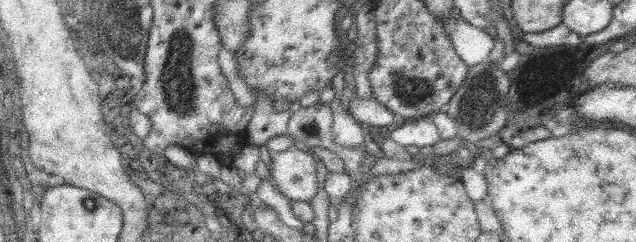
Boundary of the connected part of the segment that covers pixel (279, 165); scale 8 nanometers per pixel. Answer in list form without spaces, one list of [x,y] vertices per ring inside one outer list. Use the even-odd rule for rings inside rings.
[[[294,146],[274,152],[271,157],[271,176],[277,190],[290,201],[310,203],[319,188],[318,160]]]

